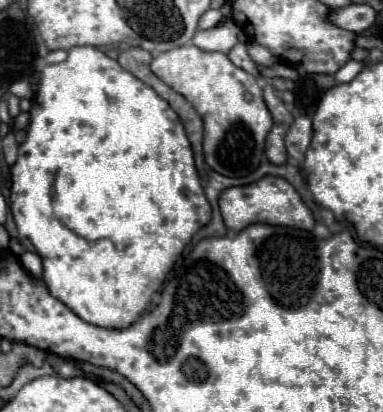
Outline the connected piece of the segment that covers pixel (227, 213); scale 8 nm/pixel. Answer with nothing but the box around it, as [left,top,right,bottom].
[220,175,314,233]

